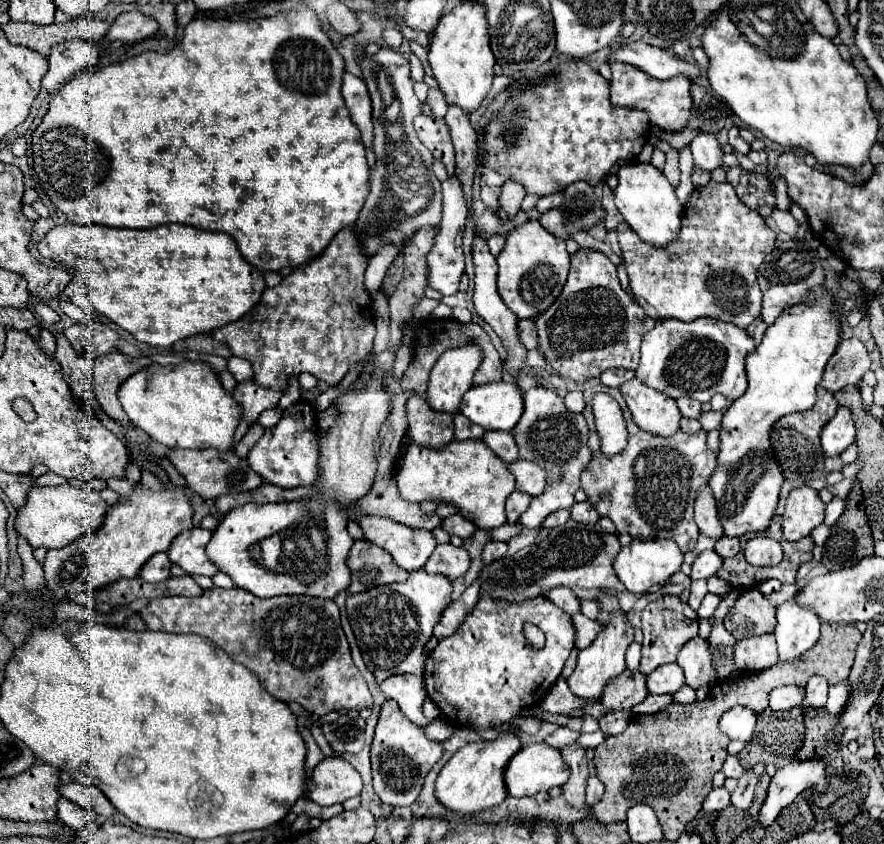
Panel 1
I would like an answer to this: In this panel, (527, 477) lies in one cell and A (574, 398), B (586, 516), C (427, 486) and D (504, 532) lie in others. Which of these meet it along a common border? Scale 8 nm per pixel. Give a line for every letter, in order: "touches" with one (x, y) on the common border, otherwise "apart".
A: apart
B: apart
C: touches (513, 476)
D: apart

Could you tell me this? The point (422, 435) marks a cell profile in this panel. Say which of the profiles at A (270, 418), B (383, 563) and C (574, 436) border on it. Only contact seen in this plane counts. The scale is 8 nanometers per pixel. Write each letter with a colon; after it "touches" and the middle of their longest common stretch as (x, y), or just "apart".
A: apart
B: apart
C: apart

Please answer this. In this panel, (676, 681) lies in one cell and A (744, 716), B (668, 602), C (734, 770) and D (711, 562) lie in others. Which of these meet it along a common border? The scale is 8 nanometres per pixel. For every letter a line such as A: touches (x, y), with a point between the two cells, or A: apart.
A: apart
B: touches (660, 665)
C: apart
D: apart

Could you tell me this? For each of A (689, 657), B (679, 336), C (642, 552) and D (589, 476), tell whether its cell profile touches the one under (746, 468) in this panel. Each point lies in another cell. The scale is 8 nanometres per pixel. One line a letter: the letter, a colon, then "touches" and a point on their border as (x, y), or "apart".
A: apart
B: touches (745, 374)
C: apart
D: touches (713, 469)

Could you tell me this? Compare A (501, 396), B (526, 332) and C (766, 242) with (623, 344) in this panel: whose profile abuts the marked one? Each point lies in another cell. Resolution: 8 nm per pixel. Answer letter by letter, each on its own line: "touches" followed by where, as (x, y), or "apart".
A: apart
B: touches (537, 334)
C: touches (642, 308)

